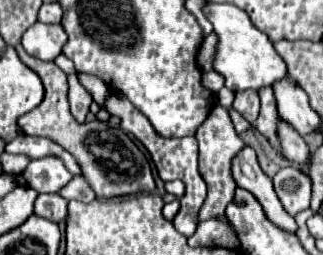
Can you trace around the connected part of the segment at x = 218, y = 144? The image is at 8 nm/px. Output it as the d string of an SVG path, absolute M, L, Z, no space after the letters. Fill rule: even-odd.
M219 104L215 106L215 110L211 110L211 114L199 126L195 138L199 142L199 172L207 184L207 190L209 190L205 204L199 210L199 220L211 220L211 218L223 216L227 204L233 200L233 192L235 192L237 184L231 176L231 158L245 146L245 142L237 136L227 110Z

